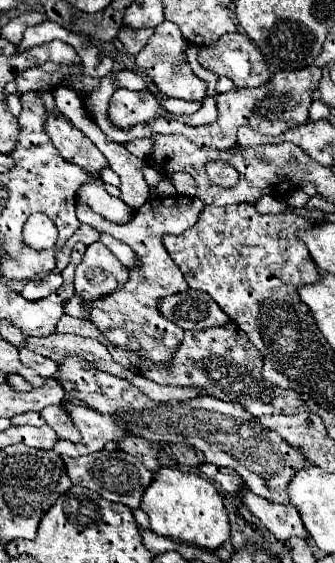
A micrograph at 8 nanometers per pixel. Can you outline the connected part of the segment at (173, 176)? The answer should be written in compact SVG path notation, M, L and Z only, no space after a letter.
M174 172L167 175L169 181L175 185L175 189L179 191L180 196L195 197L197 193L197 187L195 180L191 175L185 172Z

